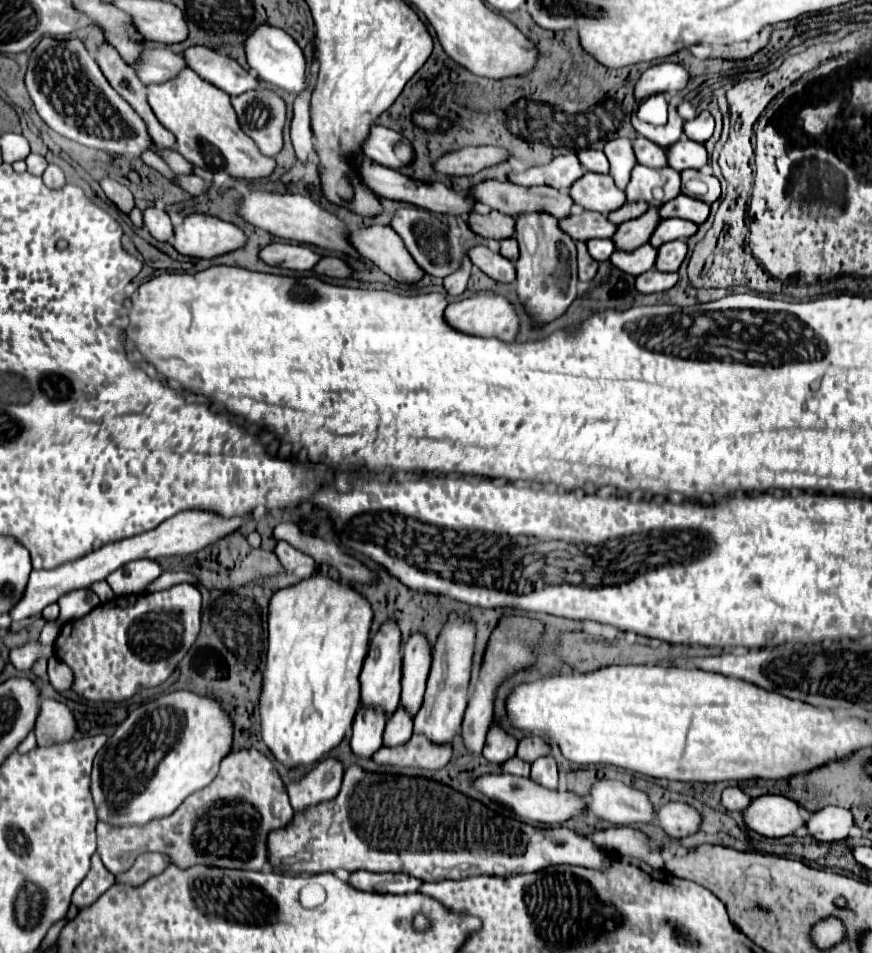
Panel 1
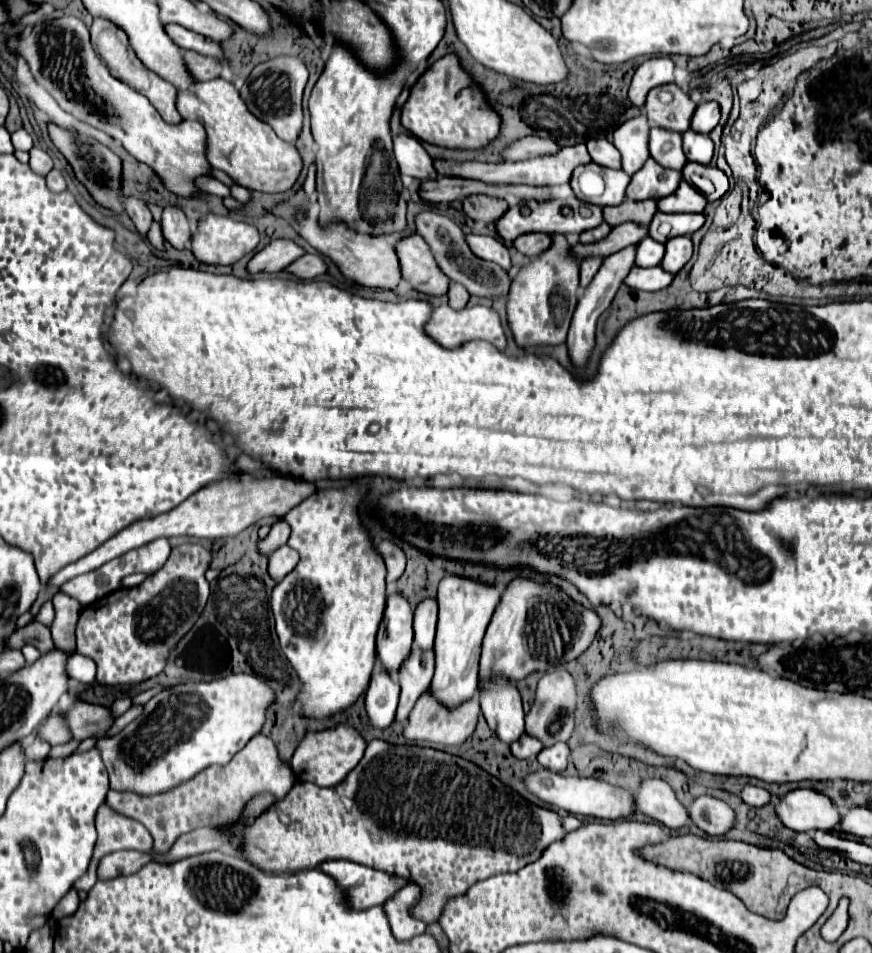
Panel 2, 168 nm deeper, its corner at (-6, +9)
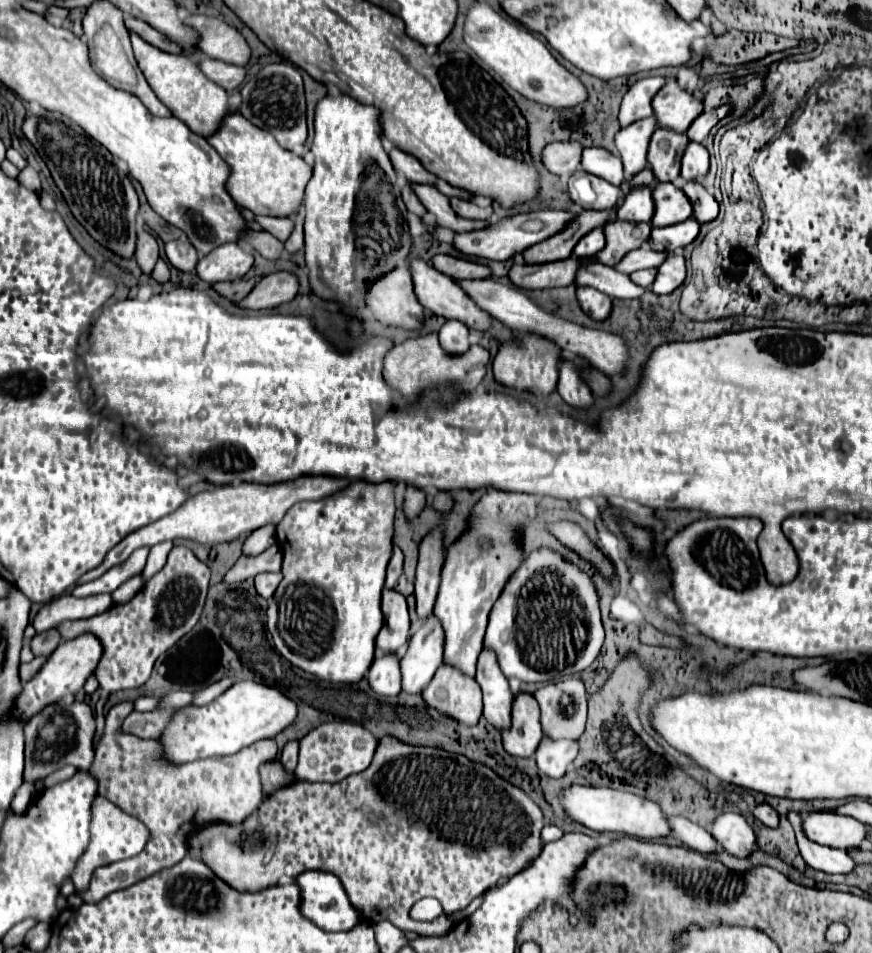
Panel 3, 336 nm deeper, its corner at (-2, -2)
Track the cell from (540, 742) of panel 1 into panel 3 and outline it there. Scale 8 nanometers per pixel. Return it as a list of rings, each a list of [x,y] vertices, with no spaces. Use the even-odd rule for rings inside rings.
[[[578,677],[548,683],[540,687],[534,697],[540,703],[544,735],[578,739],[584,733],[588,693]]]

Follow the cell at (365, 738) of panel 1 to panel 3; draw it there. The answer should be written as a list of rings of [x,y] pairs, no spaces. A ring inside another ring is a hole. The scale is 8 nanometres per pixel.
[[[378,653],[368,671],[368,681],[372,689],[380,695],[396,695],[402,689],[400,673],[400,655],[396,653]]]

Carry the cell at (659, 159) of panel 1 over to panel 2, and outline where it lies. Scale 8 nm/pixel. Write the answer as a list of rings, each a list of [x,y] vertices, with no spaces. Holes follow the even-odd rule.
[[[652,128],[650,130],[650,156],[662,166],[682,170],[686,156],[682,152],[682,138],[676,132]]]

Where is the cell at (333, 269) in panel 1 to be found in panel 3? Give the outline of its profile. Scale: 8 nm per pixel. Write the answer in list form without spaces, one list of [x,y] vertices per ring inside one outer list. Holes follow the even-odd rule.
[[[274,273],[266,275],[254,289],[244,297],[238,307],[244,309],[272,309],[282,303],[288,303],[298,293],[298,279],[292,273]]]

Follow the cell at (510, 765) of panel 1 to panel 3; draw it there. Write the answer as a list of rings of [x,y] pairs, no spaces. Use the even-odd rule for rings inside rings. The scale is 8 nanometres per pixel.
[[[514,695],[512,725],[502,733],[504,749],[516,757],[532,757],[542,737],[544,735],[540,729],[540,709],[534,695]]]

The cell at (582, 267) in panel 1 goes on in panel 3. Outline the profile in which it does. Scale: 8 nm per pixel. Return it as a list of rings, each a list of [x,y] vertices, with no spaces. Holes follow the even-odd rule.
[[[578,287],[578,301],[582,311],[594,321],[604,321],[612,311],[612,299],[592,287]]]

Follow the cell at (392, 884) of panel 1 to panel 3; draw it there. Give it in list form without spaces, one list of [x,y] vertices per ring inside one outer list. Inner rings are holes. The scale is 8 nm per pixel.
[[[304,871],[296,877],[296,885],[300,887],[300,913],[316,923],[324,931],[350,931],[360,923],[360,913],[348,901],[344,887],[340,885],[338,877],[324,871]],[[318,913],[322,917],[318,917]]]

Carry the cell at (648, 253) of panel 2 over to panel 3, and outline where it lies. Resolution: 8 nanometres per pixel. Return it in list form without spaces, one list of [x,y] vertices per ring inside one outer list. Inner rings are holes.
[[[642,269],[642,271],[634,271],[630,275],[630,279],[636,283],[636,285],[642,285],[642,287],[650,287],[656,279],[656,269]]]

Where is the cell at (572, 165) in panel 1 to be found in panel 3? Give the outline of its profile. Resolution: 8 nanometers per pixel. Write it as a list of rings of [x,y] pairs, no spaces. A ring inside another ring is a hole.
[[[392,149],[388,155],[390,155],[390,161],[392,161],[392,165],[394,165],[394,171],[400,171],[400,173],[408,179],[408,183],[424,183],[424,185],[432,185],[432,187],[436,187],[436,189],[438,189],[442,195],[446,195],[446,197],[474,199],[470,193],[466,193],[466,191],[462,191],[462,189],[456,189],[456,187],[448,185],[446,181],[438,179],[436,175],[428,173],[426,169],[422,169],[420,161],[414,159],[412,155],[406,155],[406,153],[398,151],[398,149]]]

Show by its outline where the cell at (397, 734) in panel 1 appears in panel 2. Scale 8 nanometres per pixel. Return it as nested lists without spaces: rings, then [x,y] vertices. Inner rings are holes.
[[[414,650],[408,656],[408,662],[404,662],[404,670],[400,670],[398,674],[402,694],[400,694],[400,704],[396,710],[396,722],[406,722],[418,698],[428,690],[432,674],[434,674],[432,658],[434,658],[434,652],[420,654],[420,650]]]

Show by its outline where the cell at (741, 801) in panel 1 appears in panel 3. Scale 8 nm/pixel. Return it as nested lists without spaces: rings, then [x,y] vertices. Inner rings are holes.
[[[766,803],[754,807],[754,817],[760,819],[766,827],[772,827],[772,829],[778,827],[778,823],[780,823],[780,815],[770,805],[766,805]]]

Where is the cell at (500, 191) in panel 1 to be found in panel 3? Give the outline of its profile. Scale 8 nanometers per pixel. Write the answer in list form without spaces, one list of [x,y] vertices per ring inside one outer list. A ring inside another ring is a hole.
[[[406,185],[406,187],[402,189],[402,201],[404,201],[404,205],[406,205],[406,209],[408,209],[410,213],[414,213],[414,215],[418,215],[418,217],[424,217],[426,209],[424,209],[424,205],[418,201],[418,197],[416,197],[416,193],[412,191],[410,185]]]

